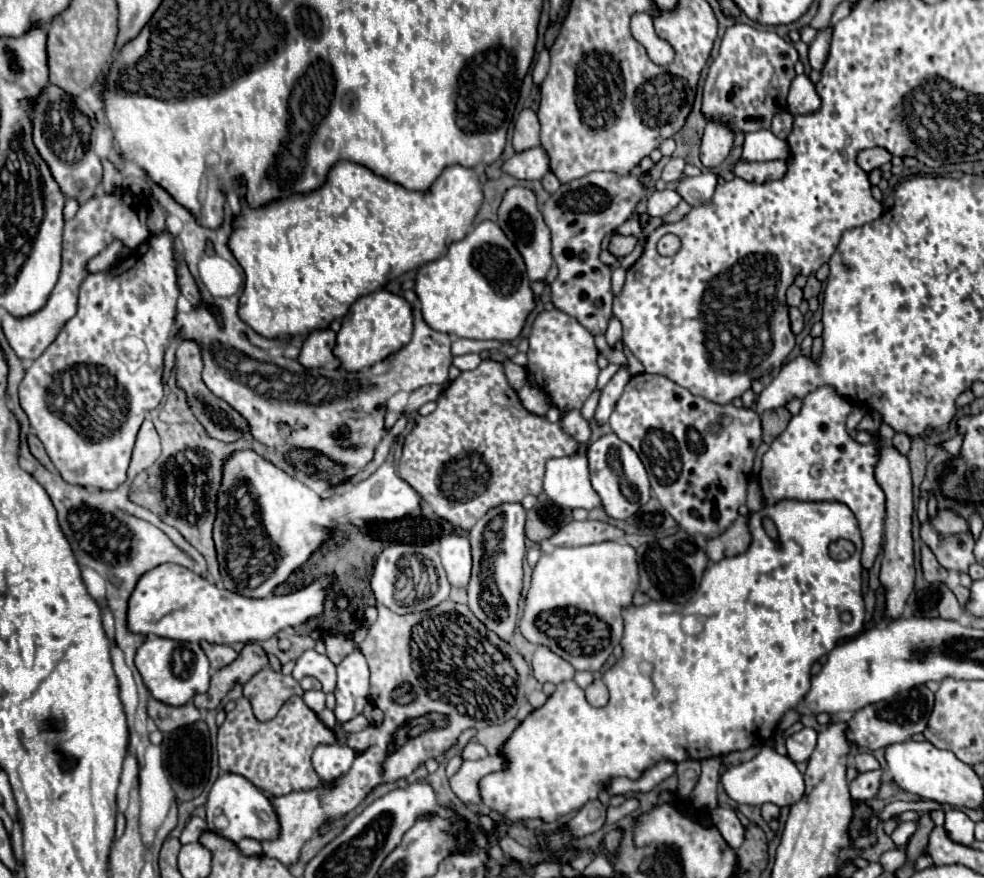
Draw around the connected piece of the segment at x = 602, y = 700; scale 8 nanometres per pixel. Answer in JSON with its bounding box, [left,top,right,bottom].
[585,679,609,707]

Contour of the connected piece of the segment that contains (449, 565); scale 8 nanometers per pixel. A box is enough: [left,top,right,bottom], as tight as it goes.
[439,535,471,589]

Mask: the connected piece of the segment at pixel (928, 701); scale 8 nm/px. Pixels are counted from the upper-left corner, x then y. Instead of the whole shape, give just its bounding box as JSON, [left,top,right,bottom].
[847,685,933,751]

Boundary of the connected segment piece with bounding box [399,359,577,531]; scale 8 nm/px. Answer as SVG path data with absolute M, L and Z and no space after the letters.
M485 359L479 363L477 369L473 371L461 371L461 375L451 381L449 389L441 393L441 397L437 399L437 409L429 415L417 415L415 417L415 427L413 431L405 437L405 443L403 443L403 459L399 463L399 475L431 505L431 509L441 517L441 519L447 519L453 527L461 529L461 531L471 531L471 527L491 509L491 507L497 507L501 505L503 501L523 501L525 495L539 495L543 491L543 473L545 473L545 461L551 459L551 457L565 457L565 455L573 455L575 453L575 441L571 437L567 437L563 431L561 431L561 425L559 423L549 423L545 421L545 417L539 417L539 415L533 415L529 413L517 393L509 387L507 379L505 379L505 371L503 371L503 363L499 361L493 361L493 359Z

